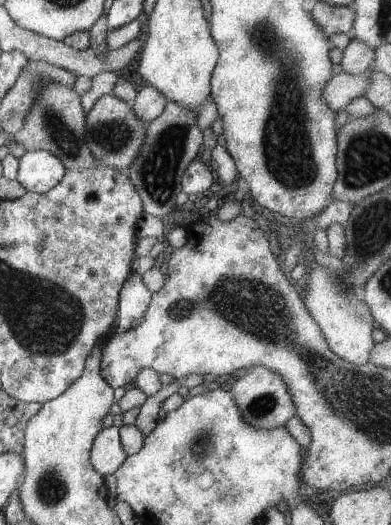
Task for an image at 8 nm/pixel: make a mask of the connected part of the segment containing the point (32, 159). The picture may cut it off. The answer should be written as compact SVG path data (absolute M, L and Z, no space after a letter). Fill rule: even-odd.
M43 150L26 151L18 159L16 182L31 193L51 190L65 174L62 163L53 154Z

